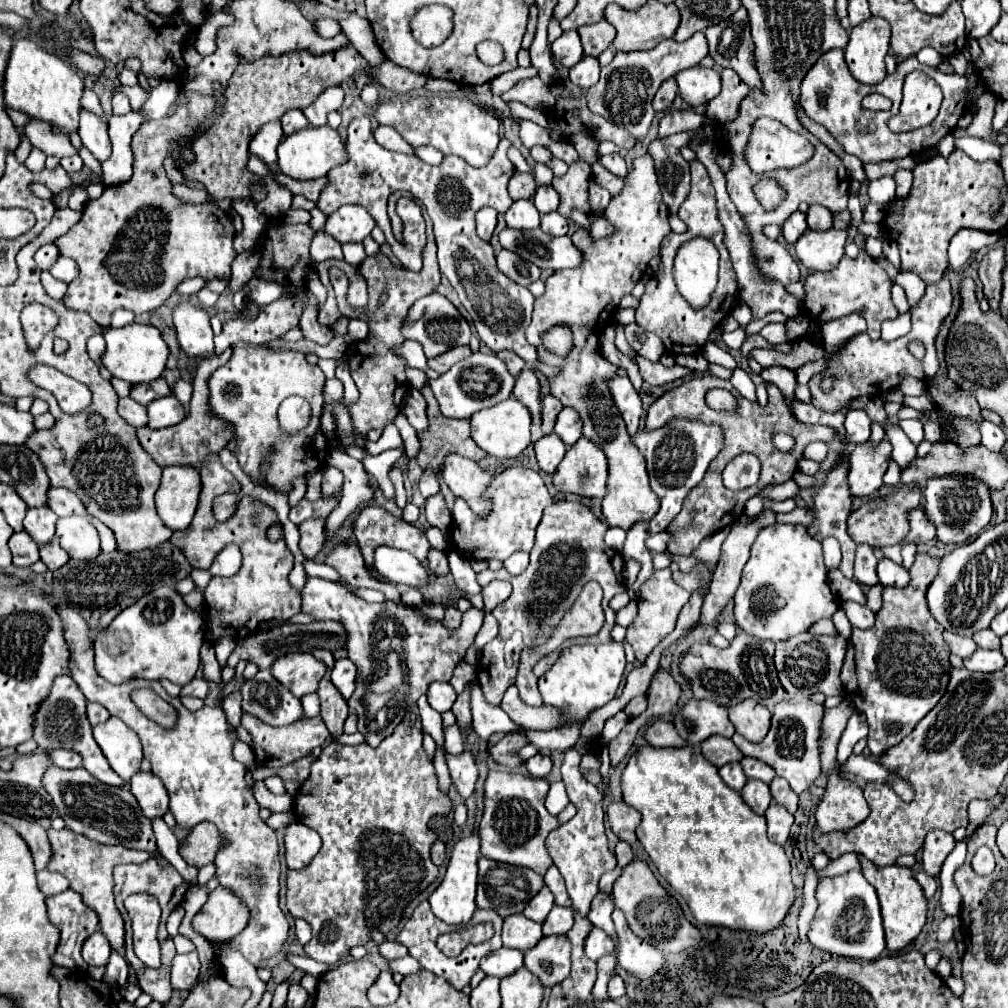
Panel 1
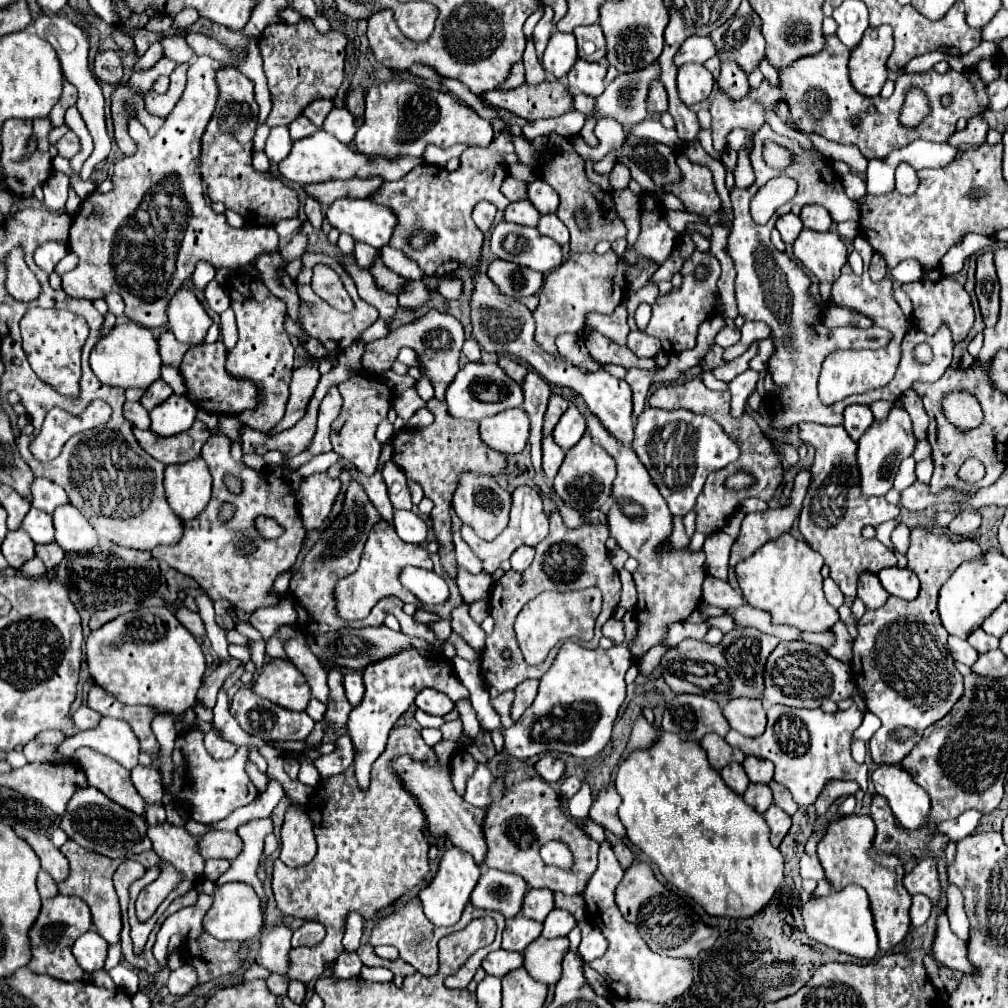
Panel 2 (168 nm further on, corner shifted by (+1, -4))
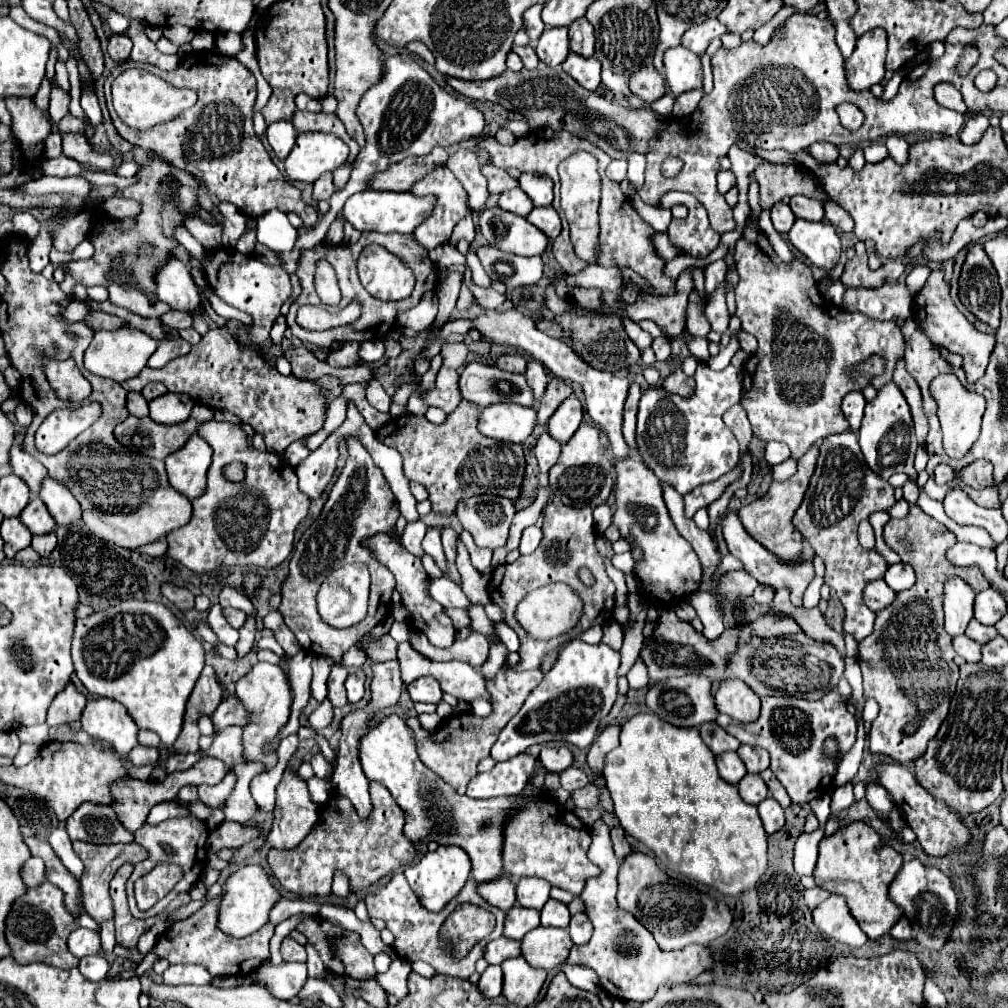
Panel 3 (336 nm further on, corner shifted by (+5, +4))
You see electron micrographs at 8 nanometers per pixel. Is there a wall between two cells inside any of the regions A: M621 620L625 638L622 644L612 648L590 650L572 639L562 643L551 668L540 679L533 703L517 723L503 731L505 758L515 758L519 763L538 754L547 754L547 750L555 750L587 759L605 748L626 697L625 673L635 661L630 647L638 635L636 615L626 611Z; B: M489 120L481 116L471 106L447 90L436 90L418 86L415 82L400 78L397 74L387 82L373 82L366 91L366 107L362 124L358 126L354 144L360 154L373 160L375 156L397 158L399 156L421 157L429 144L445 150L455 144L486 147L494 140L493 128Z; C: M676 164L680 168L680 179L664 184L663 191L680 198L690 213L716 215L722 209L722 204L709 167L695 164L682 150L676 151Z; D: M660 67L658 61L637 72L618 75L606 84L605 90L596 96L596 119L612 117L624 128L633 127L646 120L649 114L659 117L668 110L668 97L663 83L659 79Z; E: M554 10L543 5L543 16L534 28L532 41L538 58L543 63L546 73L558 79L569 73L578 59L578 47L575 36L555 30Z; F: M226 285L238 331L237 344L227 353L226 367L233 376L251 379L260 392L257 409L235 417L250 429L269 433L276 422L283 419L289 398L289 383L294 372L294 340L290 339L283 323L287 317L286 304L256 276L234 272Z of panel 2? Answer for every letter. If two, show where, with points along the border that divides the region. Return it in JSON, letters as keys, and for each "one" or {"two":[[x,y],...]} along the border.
{"A":"one","B":"one","C":"one","D":{"two":[[657,79],[653,79],[648,84],[645,106],[649,113]]},"E":{"two":[[555,30],[548,39],[541,59]]},"F":"one"}

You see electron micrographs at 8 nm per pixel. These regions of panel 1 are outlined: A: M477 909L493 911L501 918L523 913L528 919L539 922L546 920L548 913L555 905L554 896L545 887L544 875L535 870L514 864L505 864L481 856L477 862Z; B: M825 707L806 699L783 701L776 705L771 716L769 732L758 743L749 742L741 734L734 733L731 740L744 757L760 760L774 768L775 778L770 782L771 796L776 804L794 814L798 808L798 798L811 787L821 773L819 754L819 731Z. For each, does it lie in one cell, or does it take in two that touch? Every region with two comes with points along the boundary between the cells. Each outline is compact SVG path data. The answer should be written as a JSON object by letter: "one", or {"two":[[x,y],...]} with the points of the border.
{"A":{"two":[[545,887],[524,907],[523,912]]},"B":{"two":[[776,775],[782,777],[797,795]]}}

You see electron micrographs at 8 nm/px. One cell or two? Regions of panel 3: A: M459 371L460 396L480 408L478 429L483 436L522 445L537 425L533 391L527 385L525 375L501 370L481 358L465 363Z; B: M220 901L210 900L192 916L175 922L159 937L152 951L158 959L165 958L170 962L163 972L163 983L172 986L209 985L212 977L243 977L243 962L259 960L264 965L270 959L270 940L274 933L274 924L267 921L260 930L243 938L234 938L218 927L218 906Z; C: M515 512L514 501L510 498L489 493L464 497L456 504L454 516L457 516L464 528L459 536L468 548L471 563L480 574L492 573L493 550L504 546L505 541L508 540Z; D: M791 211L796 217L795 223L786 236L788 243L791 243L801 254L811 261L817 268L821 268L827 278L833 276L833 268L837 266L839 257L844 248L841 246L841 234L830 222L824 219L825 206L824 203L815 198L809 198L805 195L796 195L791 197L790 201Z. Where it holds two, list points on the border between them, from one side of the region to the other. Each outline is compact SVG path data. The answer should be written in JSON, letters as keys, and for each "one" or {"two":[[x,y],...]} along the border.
{"A":{"two":[[534,407],[514,402],[498,402],[480,409]]},"B":{"two":[[170,965],[178,962],[196,963],[201,965],[212,976]]},"C":{"two":[[464,530],[472,536],[472,539],[478,546],[491,547],[493,549]]},"D":{"two":[[796,218],[800,217],[811,221],[824,220]]}}

